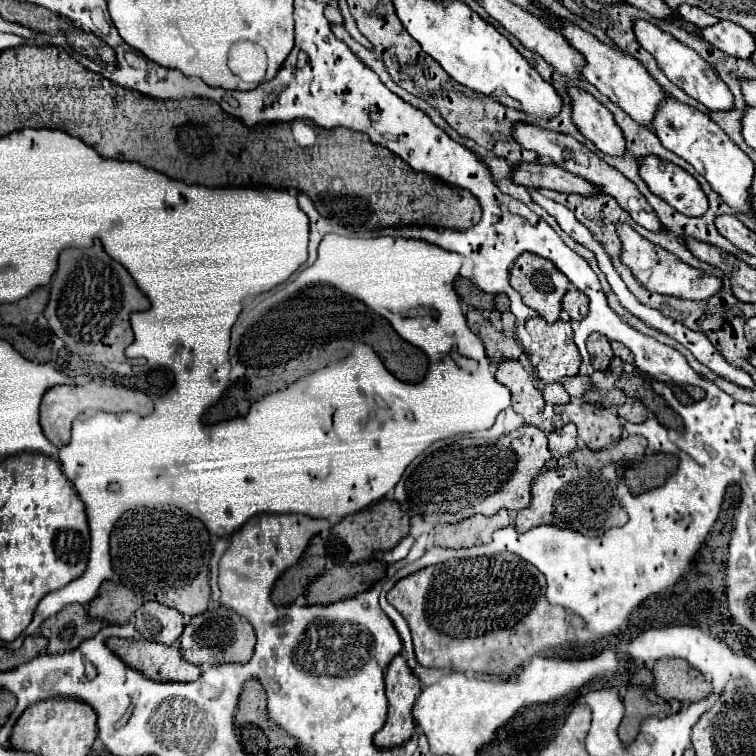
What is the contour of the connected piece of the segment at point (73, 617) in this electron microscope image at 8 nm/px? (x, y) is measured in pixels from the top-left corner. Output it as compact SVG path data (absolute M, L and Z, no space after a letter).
M69 604L41 624L41 636L49 640L49 654L63 654L77 648L83 640L93 638L101 626L103 622L89 618L81 604Z

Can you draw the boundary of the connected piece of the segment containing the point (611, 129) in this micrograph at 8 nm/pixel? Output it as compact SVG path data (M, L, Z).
M569 86L567 94L571 98L571 120L577 130L601 152L611 156L625 154L625 138L611 112L597 98L577 86Z

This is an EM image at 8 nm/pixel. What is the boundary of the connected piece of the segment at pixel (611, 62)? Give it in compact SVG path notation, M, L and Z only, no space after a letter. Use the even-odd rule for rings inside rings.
M565 22L565 24L561 24L559 32L585 58L585 66L581 70L581 76L589 84L593 84L601 94L609 96L609 100L613 104L617 104L621 110L625 110L635 122L639 122L641 126L649 126L655 112L657 112L659 102L667 96L667 92L659 84L655 84L655 80L649 76L649 72L633 56L629 56L617 48L611 48L609 44L597 40L597 36L593 36L591 32L583 30L577 24Z

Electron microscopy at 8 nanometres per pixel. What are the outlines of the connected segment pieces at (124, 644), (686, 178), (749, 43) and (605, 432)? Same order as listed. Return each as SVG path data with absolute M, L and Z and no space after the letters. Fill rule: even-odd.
M107 638L107 648L115 652L129 668L139 670L143 676L159 682L193 682L201 676L201 668L185 662L179 650L165 644L153 644L147 640Z
M645 156L639 160L639 176L655 196L685 216L703 216L709 208L699 182L681 166L657 156Z
M719 20L717 24L701 28L699 32L711 46L723 50L729 56L751 58L753 54L753 34L749 34L743 26L735 22Z
M569 402L565 406L555 406L555 414L565 414L579 432L579 440L591 450L603 450L621 438L623 426L607 408L595 404Z

